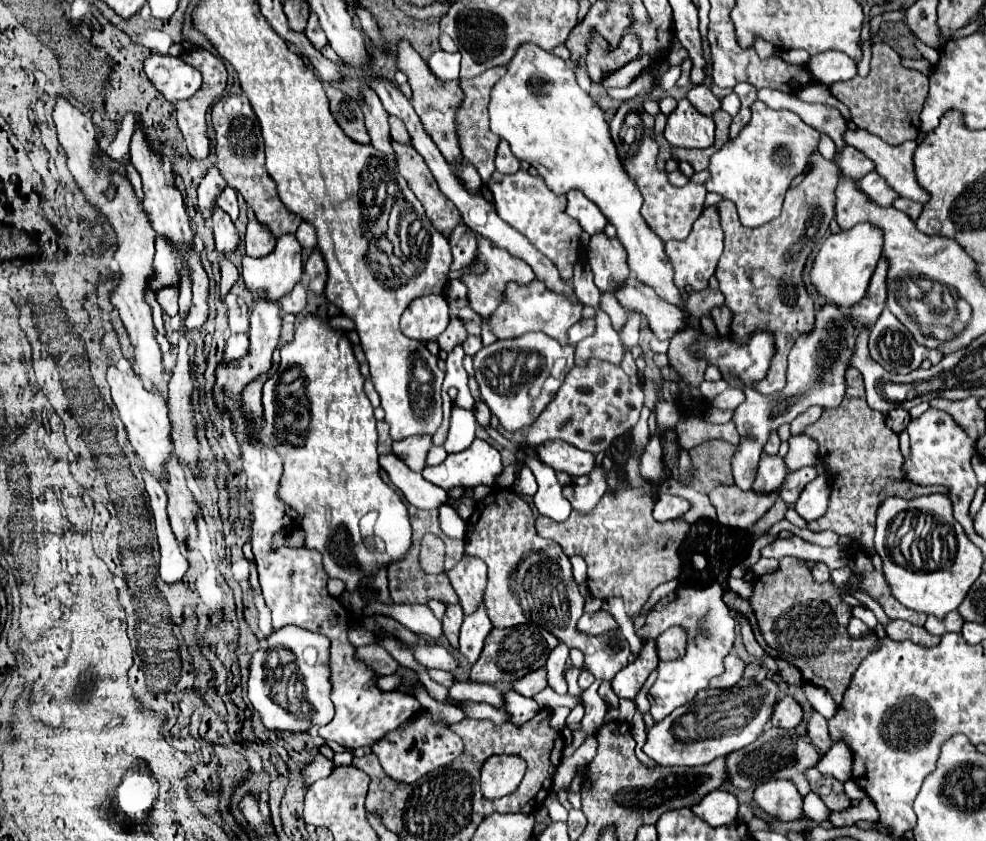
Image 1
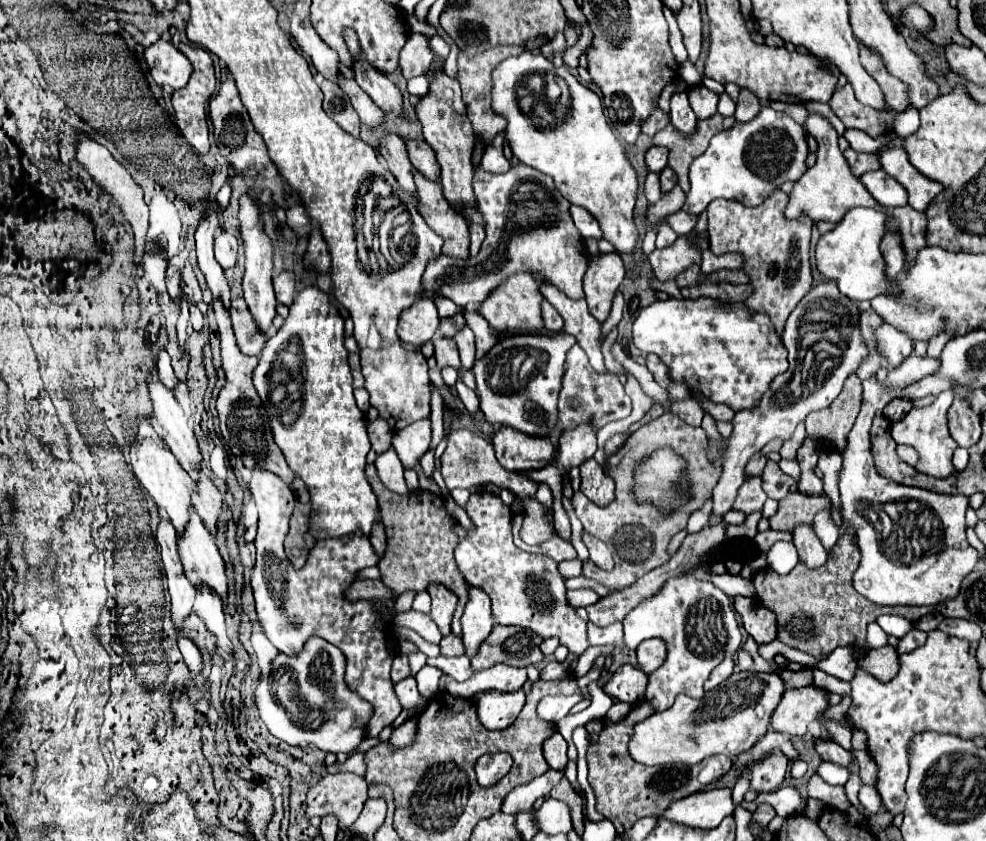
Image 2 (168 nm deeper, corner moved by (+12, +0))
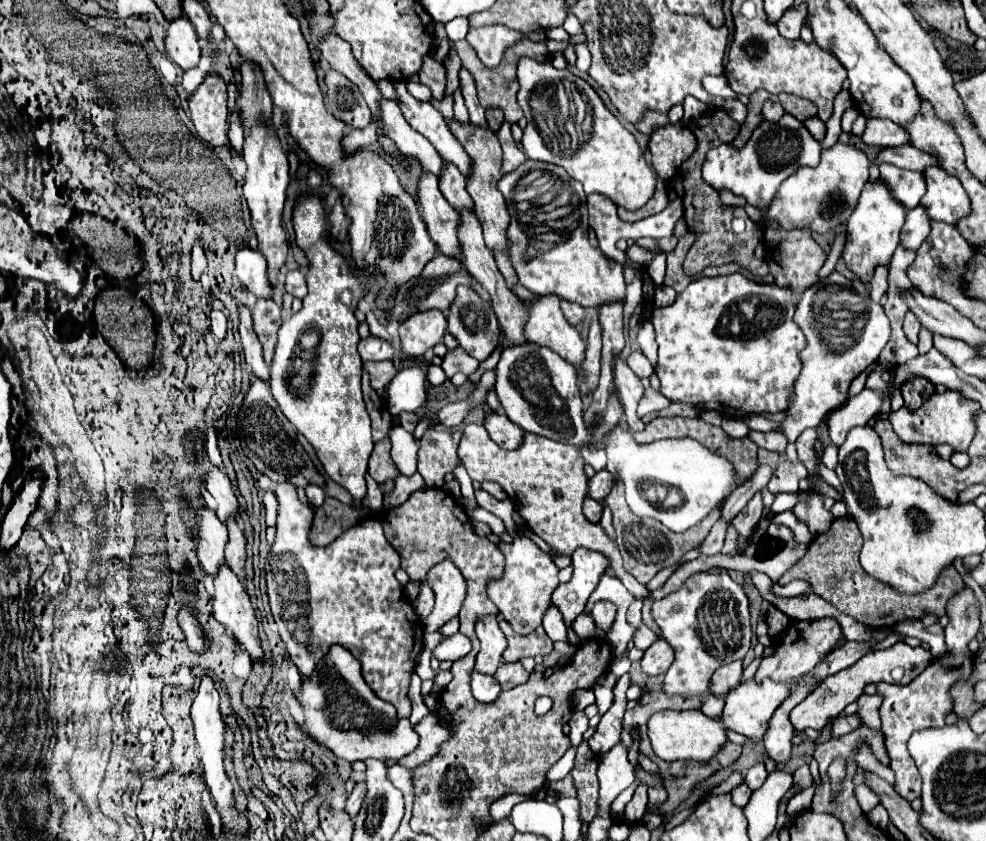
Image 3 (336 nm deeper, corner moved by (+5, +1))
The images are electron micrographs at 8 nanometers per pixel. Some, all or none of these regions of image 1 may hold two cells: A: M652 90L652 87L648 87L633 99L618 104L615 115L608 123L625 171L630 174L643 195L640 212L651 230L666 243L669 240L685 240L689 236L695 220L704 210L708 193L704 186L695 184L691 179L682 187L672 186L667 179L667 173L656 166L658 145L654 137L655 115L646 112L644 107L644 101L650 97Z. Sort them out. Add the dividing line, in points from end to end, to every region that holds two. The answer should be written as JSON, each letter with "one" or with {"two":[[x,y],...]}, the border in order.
{"A":"one"}

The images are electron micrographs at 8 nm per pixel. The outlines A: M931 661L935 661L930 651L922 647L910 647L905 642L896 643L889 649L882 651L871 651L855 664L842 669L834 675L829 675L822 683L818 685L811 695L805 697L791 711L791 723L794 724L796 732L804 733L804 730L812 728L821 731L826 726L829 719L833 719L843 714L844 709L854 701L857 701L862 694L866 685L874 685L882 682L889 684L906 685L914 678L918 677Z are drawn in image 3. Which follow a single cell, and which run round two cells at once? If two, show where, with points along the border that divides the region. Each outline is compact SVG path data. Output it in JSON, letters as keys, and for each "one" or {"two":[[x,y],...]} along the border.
{"A":"one"}

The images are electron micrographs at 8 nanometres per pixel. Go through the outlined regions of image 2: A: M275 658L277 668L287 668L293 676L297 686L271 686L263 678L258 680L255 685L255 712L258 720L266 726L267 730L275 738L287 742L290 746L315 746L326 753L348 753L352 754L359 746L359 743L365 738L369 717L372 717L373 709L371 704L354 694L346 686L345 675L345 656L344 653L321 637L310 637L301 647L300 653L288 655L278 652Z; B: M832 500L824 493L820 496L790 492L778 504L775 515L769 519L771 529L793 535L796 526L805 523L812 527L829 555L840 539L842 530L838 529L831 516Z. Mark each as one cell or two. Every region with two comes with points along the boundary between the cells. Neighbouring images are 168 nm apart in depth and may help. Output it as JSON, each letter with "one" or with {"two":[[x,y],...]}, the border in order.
{"A":"one","B":{"two":[[830,512],[822,509],[812,520],[812,528]]}}

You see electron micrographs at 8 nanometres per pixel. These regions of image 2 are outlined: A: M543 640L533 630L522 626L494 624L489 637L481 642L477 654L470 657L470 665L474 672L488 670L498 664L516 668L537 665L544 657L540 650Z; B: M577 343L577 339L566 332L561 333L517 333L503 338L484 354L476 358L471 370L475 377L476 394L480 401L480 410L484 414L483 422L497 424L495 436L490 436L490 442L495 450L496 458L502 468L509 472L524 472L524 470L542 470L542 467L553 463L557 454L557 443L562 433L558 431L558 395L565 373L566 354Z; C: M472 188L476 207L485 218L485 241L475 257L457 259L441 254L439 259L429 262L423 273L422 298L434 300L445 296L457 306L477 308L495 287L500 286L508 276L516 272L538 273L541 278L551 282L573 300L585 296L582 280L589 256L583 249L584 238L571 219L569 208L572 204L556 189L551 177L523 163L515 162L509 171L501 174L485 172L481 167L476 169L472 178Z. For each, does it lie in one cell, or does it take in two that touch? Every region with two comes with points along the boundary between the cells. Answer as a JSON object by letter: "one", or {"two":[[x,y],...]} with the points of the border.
{"A":"one","B":{"two":[[497,428],[507,426],[525,433],[548,436],[556,444]]},"C":"one"}

